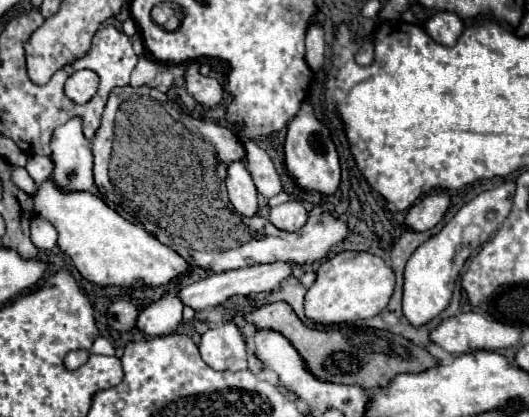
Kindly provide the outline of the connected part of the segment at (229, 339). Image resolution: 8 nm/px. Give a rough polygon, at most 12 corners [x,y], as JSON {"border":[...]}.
{"border":[[235,322],[201,334],[199,352],[213,370],[247,370]]}

